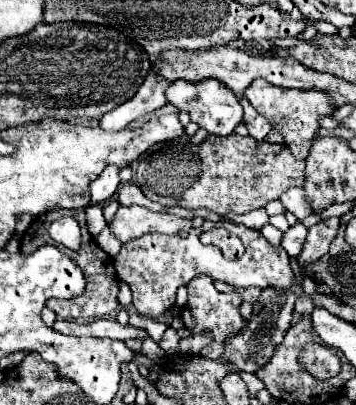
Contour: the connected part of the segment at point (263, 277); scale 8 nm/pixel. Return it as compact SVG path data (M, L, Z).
M204 221L204 225L198 229L192 229L188 237L154 233L154 235L142 235L122 245L118 257L114 259L114 267L116 267L118 279L128 283L132 291L132 303L140 315L150 317L150 319L164 315L176 303L176 289L180 285L188 285L188 281L204 273L232 287L244 287L244 289L246 287L258 287L258 289L274 287L274 289L288 289L288 291L294 291L296 297L304 297L304 289L296 281L296 275L290 269L290 263L288 263L290 257L286 255L282 247L270 245L256 229L248 229L242 223L230 223L232 233L242 239L246 253L236 261L228 261L222 257L222 253L214 245L202 245L198 239L202 231L208 231L216 225L220 223Z

